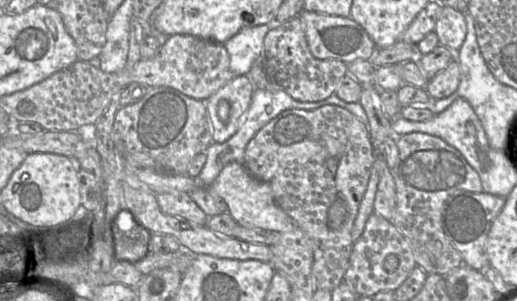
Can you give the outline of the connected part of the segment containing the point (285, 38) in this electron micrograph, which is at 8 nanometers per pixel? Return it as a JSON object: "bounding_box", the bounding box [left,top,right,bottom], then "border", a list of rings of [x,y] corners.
{"bounding_box":[263,16,347,102],"border":[[[299,16],[272,28],[264,39],[263,69],[268,79],[292,98],[301,102],[317,102],[335,94],[341,79],[347,75],[347,64],[336,59],[317,59],[311,53],[303,23]]]}

